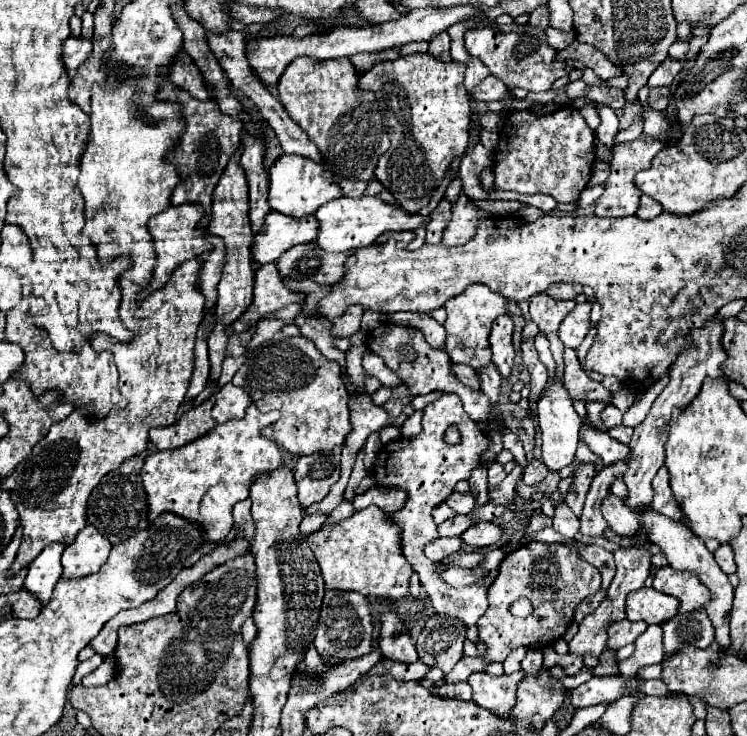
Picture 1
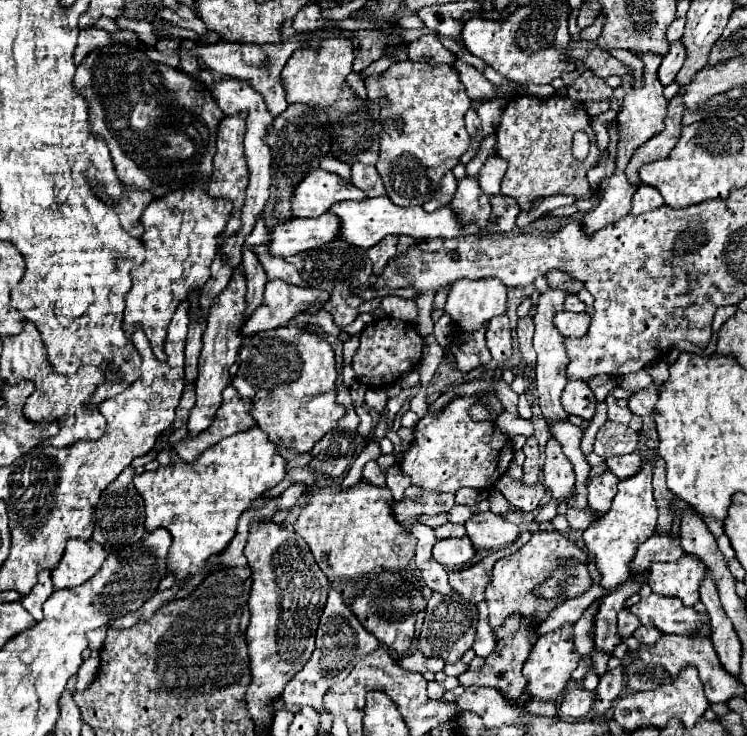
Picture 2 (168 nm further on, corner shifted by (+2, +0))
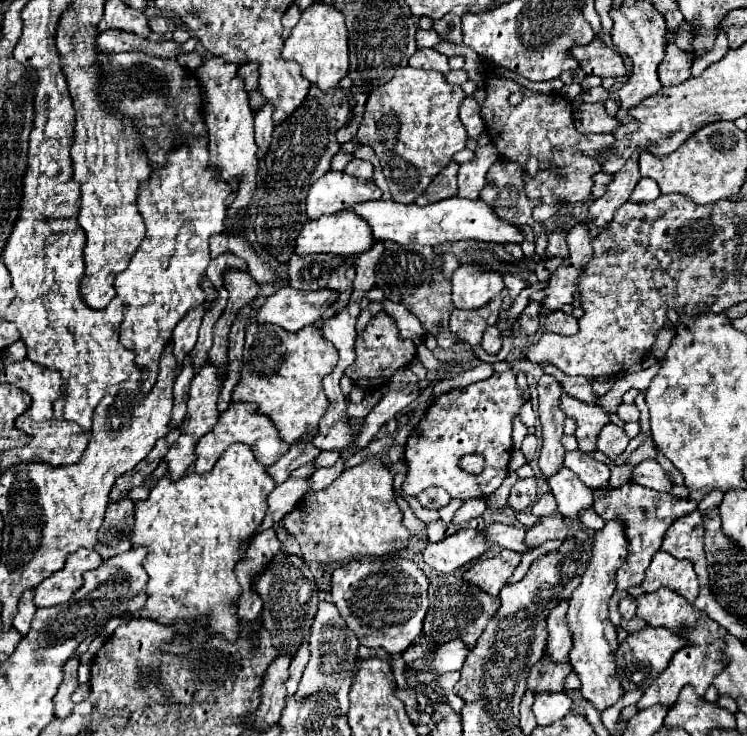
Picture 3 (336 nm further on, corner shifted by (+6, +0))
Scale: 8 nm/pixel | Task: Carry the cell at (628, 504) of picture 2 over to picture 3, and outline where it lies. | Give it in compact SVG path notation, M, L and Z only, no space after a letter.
M607 521L601 531L593 535L593 559L581 579L581 585L573 591L569 599L567 611L567 625L573 633L573 649L569 653L569 661L575 673L581 679L581 695L597 709L605 711L613 707L621 697L623 689L619 679L615 677L615 663L613 655L617 651L617 633L613 623L609 621L607 603L615 591L615 571L623 565L627 557L627 539L621 521Z

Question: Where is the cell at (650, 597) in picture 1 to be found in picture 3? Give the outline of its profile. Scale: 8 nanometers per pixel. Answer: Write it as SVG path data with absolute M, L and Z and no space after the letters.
M661 587L653 593L643 593L641 597L637 597L637 615L641 615L649 625L667 627L674 633L687 637L693 643L673 656L667 669L661 673L661 677L657 677L657 681L653 681L653 685L645 691L643 699L637 703L639 709L651 707L655 703L673 705L677 701L681 687L685 687L687 683L695 687L699 697L703 697L707 687L713 683L713 677L717 677L717 673L721 673L721 669L725 669L725 635L727 635L727 629L723 629L717 621L703 615L699 609L695 609L691 603L687 603L679 593L675 593L669 587Z

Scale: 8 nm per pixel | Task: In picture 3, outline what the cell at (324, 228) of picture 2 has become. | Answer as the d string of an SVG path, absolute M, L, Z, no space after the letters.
M341 211L335 215L325 215L315 221L307 221L297 237L297 255L309 255L309 253L329 253L329 255L361 255L369 251L375 245L373 233L369 229L369 223L365 223L361 217L357 217L353 211Z

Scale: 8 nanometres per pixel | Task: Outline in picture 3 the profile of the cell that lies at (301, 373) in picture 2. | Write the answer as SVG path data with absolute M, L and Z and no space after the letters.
M253 323L247 327L241 381L235 385L231 401L257 403L259 413L267 415L277 425L281 439L289 445L315 437L319 421L329 409L323 379L335 369L337 357L337 349L321 337L315 325L299 333L289 333L277 325Z

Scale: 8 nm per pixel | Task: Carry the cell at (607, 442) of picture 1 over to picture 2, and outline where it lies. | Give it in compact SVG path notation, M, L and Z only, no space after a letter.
M627 453L627 455L615 455L607 459L607 467L613 475L617 475L619 479L631 477L633 473L639 471L641 467L641 457L637 453Z

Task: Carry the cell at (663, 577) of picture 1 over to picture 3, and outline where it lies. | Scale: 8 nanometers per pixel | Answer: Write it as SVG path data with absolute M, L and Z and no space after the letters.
M657 551L641 583L643 591L657 591L659 587L671 587L681 593L689 603L699 595L699 581L693 571L693 563L687 559L675 559L665 551Z

